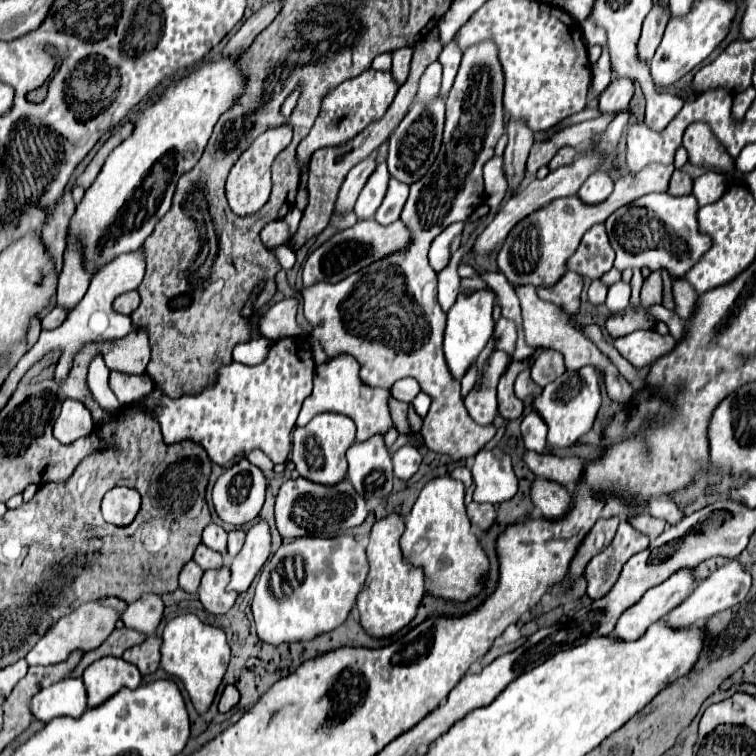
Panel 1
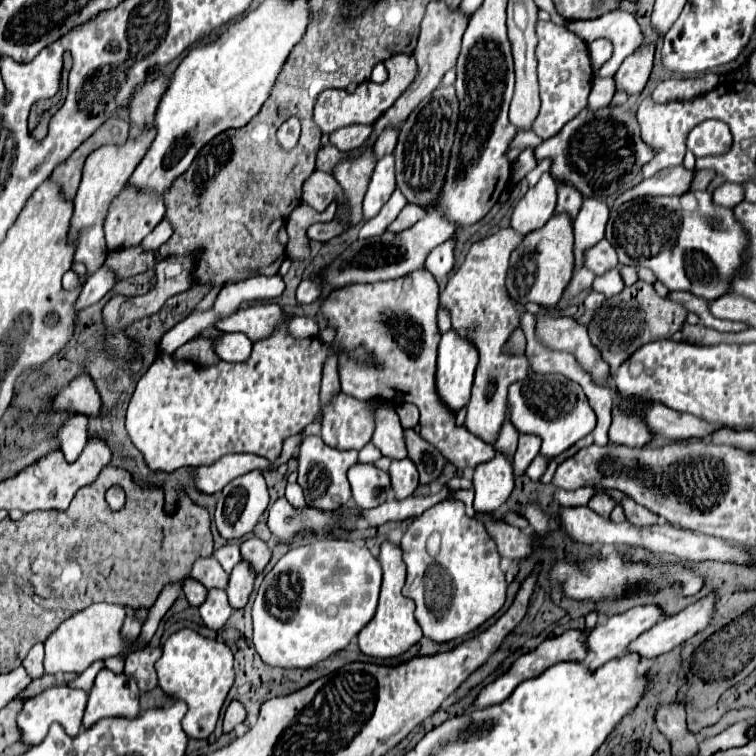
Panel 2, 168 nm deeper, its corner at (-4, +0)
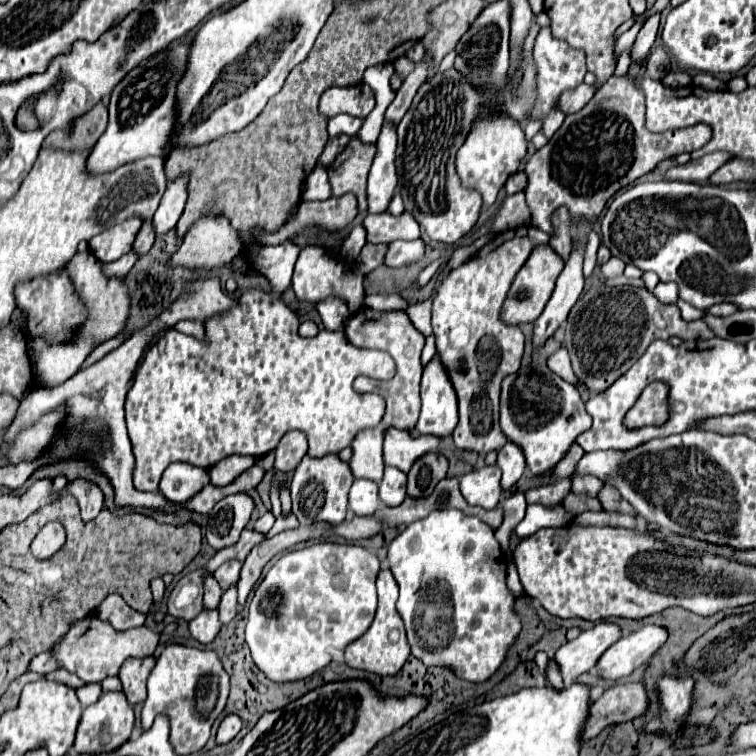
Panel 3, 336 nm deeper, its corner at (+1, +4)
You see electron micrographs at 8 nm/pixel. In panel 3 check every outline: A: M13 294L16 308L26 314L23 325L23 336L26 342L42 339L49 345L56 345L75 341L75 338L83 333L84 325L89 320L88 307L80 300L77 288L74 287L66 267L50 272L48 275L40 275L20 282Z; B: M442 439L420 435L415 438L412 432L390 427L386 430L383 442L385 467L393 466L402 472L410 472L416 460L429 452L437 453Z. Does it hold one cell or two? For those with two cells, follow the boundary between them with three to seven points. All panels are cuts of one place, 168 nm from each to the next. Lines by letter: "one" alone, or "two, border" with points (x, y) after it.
A: one
B: one

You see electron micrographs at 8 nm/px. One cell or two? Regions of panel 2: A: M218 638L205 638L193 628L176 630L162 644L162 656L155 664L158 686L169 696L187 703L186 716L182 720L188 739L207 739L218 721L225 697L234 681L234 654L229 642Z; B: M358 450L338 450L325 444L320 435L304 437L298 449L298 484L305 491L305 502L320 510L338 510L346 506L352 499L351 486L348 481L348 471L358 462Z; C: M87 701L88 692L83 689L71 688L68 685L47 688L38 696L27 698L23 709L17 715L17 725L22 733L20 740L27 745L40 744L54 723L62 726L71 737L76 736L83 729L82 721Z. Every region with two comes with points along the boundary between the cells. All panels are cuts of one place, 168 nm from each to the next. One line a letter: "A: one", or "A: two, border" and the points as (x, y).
A: one
B: one
C: one

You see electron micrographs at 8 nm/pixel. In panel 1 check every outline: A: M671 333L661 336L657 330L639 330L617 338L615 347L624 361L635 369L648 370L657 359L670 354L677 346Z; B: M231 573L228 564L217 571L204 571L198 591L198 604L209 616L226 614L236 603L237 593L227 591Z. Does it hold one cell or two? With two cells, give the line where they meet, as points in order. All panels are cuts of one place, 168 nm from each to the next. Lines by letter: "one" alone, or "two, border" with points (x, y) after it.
A: one
B: one

